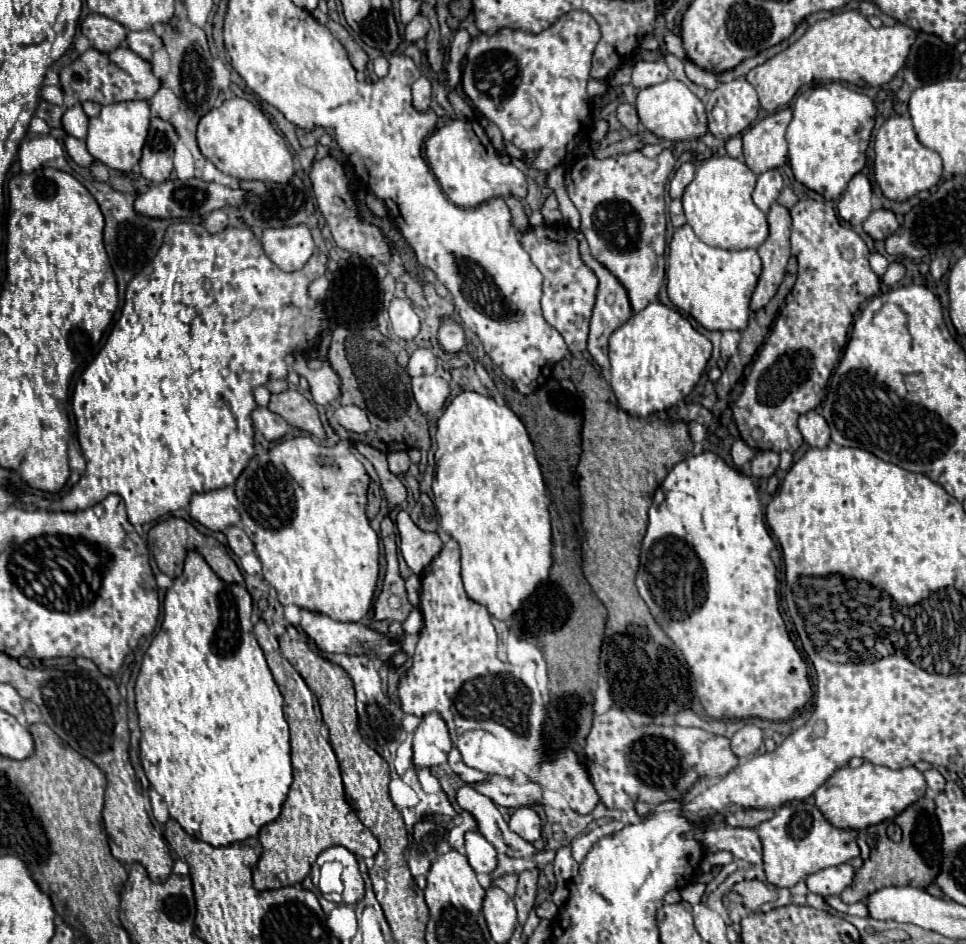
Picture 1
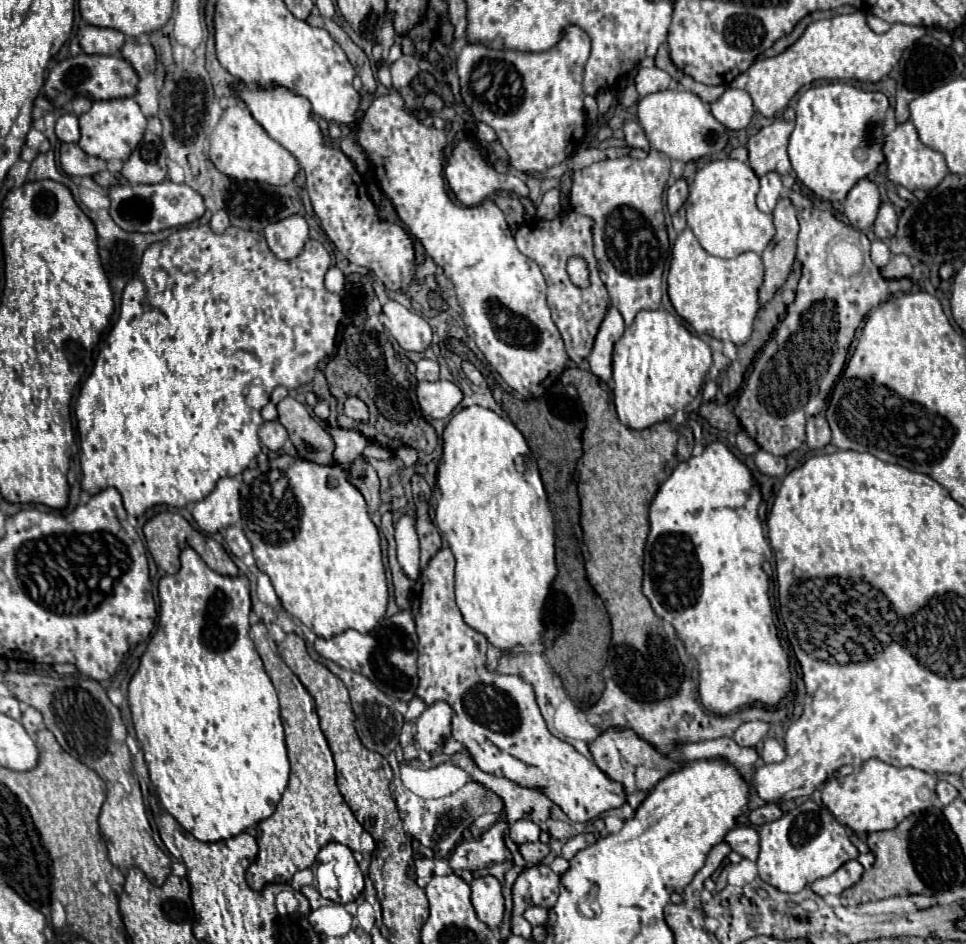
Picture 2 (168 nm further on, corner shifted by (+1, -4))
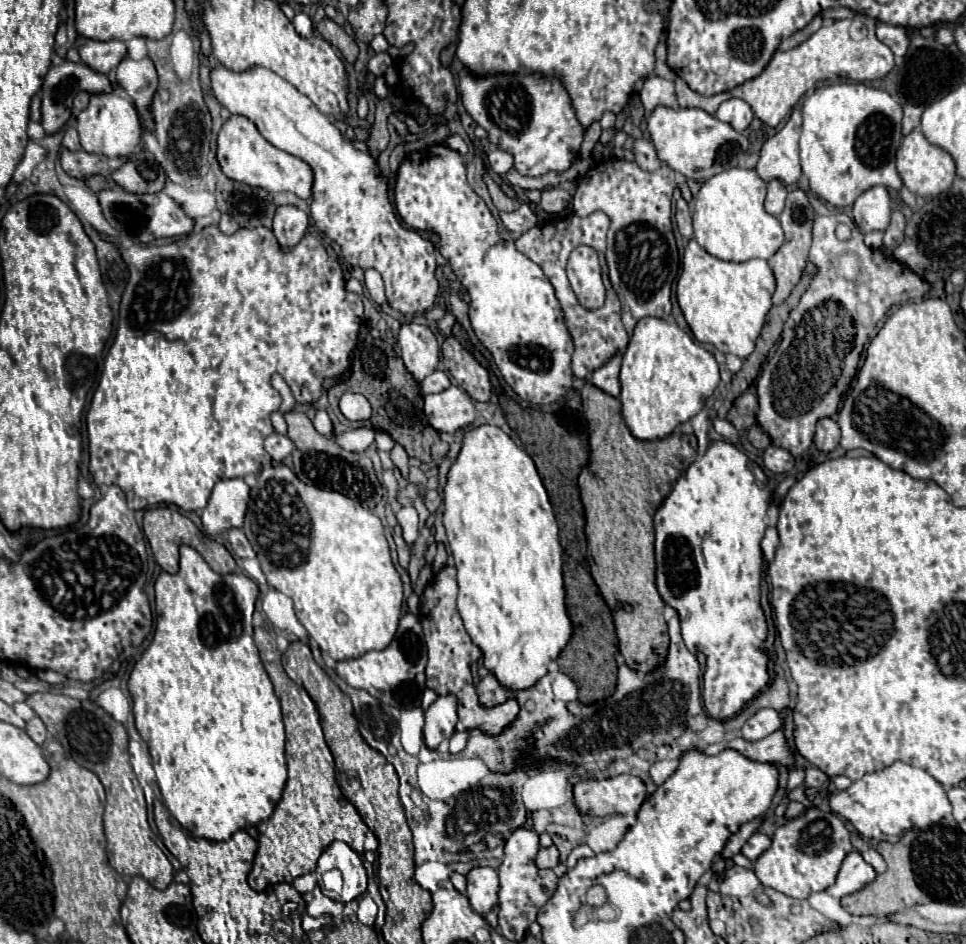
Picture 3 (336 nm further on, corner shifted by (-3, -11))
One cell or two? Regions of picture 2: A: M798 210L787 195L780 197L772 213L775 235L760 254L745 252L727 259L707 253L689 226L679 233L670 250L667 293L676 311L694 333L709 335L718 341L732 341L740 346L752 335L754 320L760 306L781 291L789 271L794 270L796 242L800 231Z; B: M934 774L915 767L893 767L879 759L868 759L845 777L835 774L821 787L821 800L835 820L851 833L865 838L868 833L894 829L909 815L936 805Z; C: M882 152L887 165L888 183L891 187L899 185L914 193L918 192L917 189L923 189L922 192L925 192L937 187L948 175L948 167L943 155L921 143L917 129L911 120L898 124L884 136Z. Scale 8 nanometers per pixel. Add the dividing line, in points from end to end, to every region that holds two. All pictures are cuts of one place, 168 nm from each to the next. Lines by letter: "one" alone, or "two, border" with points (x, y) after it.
A: two, border (760, 254), (763, 265), (763, 277), (757, 292), (757, 301), (760, 305)
B: one
C: one

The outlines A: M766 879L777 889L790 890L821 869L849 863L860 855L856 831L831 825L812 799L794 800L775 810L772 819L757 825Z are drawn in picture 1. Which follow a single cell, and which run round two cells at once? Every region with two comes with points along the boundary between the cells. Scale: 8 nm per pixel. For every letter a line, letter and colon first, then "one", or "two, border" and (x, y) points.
A: one

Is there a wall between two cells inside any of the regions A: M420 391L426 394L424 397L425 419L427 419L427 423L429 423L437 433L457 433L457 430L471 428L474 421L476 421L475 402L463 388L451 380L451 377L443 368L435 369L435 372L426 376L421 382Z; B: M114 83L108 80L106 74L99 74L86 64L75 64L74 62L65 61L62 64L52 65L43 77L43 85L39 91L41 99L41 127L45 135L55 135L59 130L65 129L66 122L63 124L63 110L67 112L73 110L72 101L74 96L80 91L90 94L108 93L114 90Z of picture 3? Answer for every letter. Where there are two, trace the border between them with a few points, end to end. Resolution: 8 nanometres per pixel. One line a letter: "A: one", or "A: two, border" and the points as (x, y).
A: two, border (454, 383), (441, 391), (426, 395)
B: one

